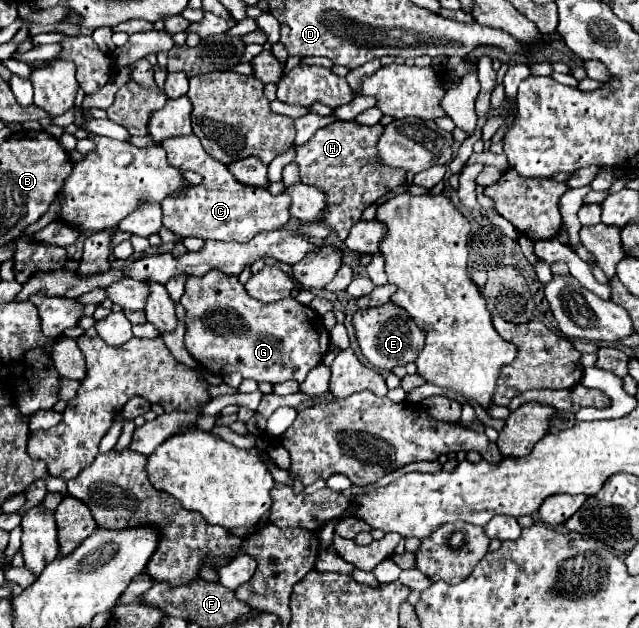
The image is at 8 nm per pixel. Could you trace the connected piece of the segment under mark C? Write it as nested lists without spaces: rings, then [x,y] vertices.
[[[181,136],[169,138],[161,144],[167,152],[167,160],[175,168],[187,168],[203,176],[199,184],[185,188],[179,196],[167,196],[163,200],[163,226],[169,228],[173,234],[187,238],[195,236],[201,240],[237,240],[245,242],[251,240],[257,232],[275,230],[289,222],[289,194],[281,192],[273,196],[267,188],[253,188],[245,186],[229,174],[227,166],[213,160],[197,140],[197,136]]]

